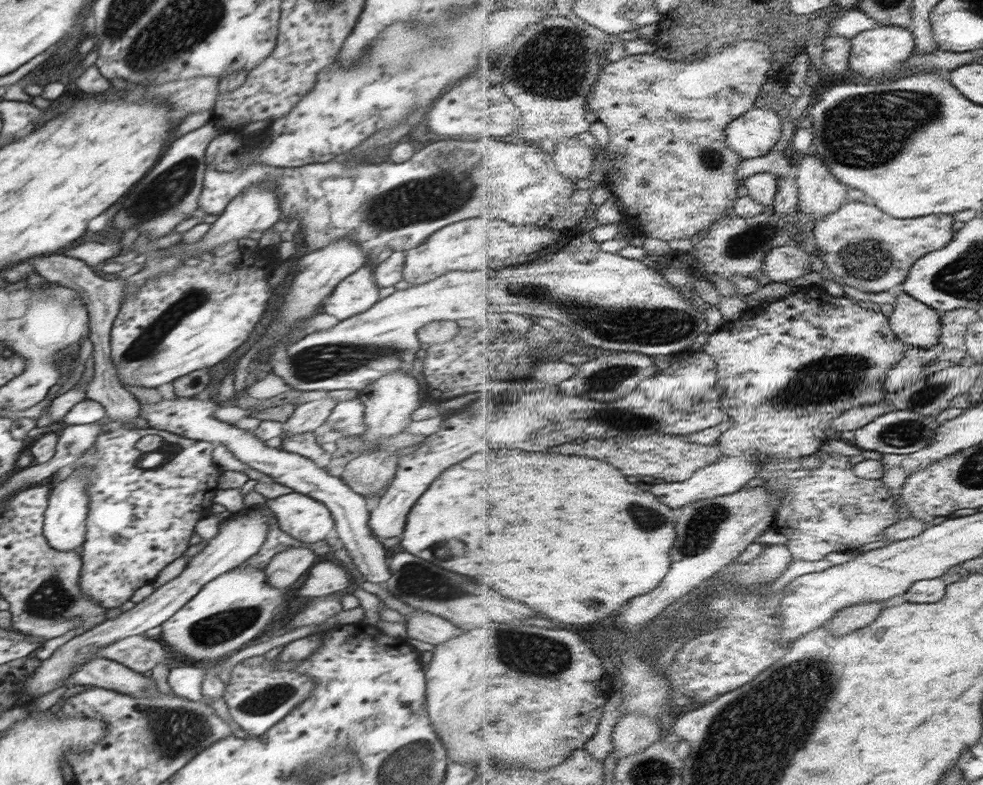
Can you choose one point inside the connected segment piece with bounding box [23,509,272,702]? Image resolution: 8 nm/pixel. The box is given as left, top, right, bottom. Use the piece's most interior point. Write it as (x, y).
(238, 539)

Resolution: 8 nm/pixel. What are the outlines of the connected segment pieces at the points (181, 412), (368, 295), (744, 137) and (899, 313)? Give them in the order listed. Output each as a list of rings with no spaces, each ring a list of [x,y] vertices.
[[[188,397],[186,400],[164,400],[157,404],[140,404],[138,416],[147,420],[150,430],[160,430],[192,438],[196,441],[206,441],[209,443],[222,443],[240,462],[246,464],[250,469],[263,472],[271,476],[276,483],[293,488],[294,492],[309,496],[328,507],[335,522],[334,532],[338,539],[344,544],[343,548],[348,550],[349,556],[359,570],[360,574],[368,580],[382,584],[390,578],[391,572],[388,561],[384,558],[384,542],[372,536],[372,530],[368,528],[370,513],[366,509],[366,501],[363,495],[354,493],[341,478],[333,477],[327,470],[320,469],[314,461],[296,453],[286,452],[281,447],[267,447],[263,439],[248,433],[244,429],[236,427],[234,424],[220,422],[213,417],[213,412],[218,410],[216,400],[206,400],[198,397]]]
[[[362,266],[336,285],[330,296],[324,299],[320,312],[331,314],[339,321],[366,312],[379,300],[380,287],[370,267]]]
[[[754,108],[727,128],[732,148],[745,159],[766,156],[782,140],[784,124],[778,108]]]
[[[906,290],[897,292],[891,325],[908,347],[930,348],[941,335],[941,312],[930,308]]]

